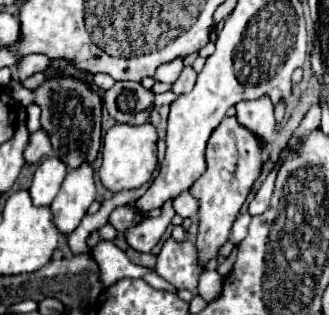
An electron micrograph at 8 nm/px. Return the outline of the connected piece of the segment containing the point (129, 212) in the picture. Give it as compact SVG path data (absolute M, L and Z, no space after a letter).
M119 206L119 208L115 208L115 210L111 212L109 224L113 224L115 230L117 230L119 236L121 236L129 226L133 226L135 222L139 222L141 218L143 218L143 216L137 214L133 208L129 208L129 206Z

